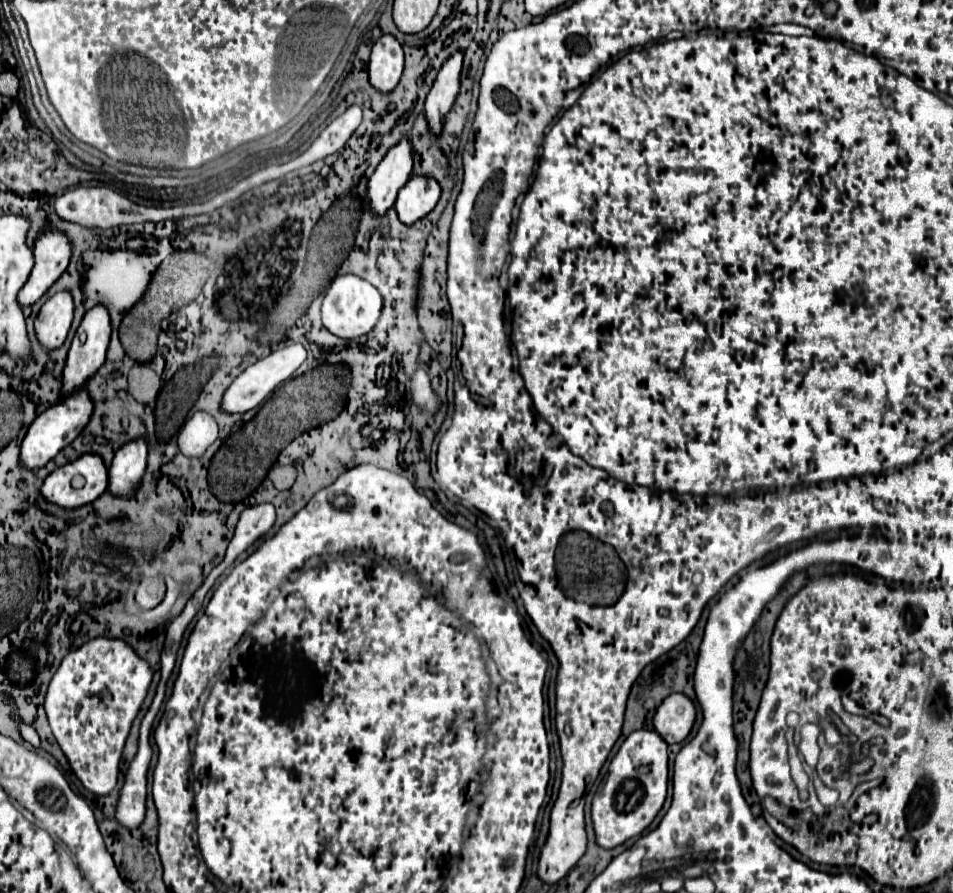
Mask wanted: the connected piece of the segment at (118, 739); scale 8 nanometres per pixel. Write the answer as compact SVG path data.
M106 636L66 654L50 680L44 700L50 728L74 774L90 792L106 796L116 788L122 750L150 682L150 664L124 640Z

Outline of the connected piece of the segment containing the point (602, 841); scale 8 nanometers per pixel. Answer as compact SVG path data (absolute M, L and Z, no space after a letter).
M636 730L632 732L610 760L608 776L600 784L592 800L592 826L596 842L602 848L616 848L626 840L640 836L666 800L668 788L668 744L658 732Z

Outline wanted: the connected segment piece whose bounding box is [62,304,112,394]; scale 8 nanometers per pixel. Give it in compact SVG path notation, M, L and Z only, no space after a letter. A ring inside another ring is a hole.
M98 304L84 314L68 352L62 394L70 394L82 388L86 384L86 378L90 378L104 364L110 344L110 332L110 314L104 304ZM82 336L86 336L84 342L80 340Z

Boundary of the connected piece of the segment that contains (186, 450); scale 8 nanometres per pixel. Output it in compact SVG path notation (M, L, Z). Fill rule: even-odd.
M194 412L178 434L178 448L188 458L200 458L216 438L218 438L216 420L206 412Z

